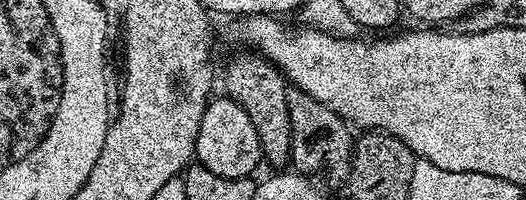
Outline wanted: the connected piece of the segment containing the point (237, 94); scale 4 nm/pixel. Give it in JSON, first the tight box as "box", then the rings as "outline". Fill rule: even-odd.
{"box":[221,53,291,167],"outline":[[[239,53],[227,65],[227,70],[221,73],[221,85],[224,85],[226,96],[232,101],[237,102],[241,107],[241,111],[245,111],[245,115],[249,115],[249,120],[253,122],[253,128],[257,131],[257,139],[261,143],[261,151],[263,152],[263,161],[266,164],[279,165],[275,167],[283,167],[290,162],[291,159],[291,128],[289,127],[289,105],[287,103],[287,90],[289,82],[266,57],[262,55],[254,55],[250,57],[247,53]]]}

